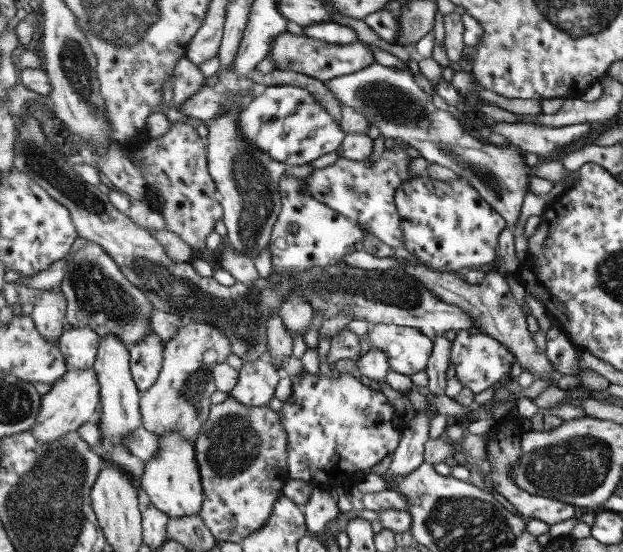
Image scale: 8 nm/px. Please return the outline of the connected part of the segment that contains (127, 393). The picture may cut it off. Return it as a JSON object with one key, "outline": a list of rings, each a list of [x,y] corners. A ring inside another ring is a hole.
{"outline":[[[109,333],[101,338],[94,370],[97,371],[99,382],[101,383],[101,418],[99,420],[102,428],[102,447],[100,453],[104,461],[114,461],[116,468],[122,468],[122,472],[130,473],[133,476],[134,484],[138,487],[140,498],[144,499],[144,505],[152,503],[146,498],[142,489],[141,479],[144,476],[146,465],[142,462],[126,445],[124,438],[132,432],[136,432],[142,426],[143,415],[141,412],[142,391],[137,386],[131,367],[131,350],[125,344],[125,340],[120,335]]]}

